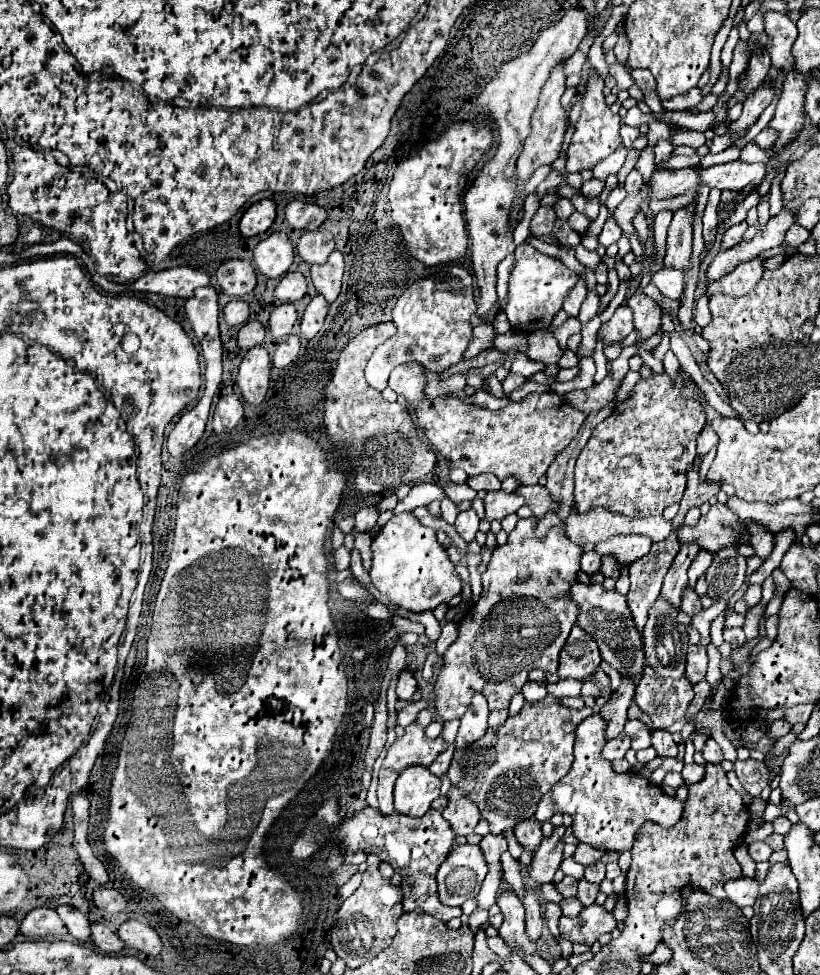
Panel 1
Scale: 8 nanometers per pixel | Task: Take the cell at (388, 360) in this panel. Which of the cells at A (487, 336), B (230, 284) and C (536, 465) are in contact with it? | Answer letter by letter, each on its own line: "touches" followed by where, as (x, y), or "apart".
A: touches (469, 343)
B: apart
C: touches (404, 363)

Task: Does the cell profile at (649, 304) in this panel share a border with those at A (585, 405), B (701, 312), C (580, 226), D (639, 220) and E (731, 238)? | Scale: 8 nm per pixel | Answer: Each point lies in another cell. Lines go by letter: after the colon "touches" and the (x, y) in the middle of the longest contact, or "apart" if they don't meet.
A: touches (652, 334)
B: apart
C: apart
D: apart
E: apart

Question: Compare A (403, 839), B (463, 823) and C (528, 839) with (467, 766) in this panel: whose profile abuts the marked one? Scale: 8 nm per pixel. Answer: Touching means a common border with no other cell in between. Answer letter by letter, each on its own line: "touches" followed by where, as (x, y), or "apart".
A: apart
B: touches (468, 797)
C: touches (521, 821)

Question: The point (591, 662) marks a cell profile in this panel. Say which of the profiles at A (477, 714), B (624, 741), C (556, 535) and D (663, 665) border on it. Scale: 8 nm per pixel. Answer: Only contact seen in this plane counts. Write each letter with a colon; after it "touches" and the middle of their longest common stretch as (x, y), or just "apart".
A: apart
B: apart
C: touches (563, 647)
D: apart

